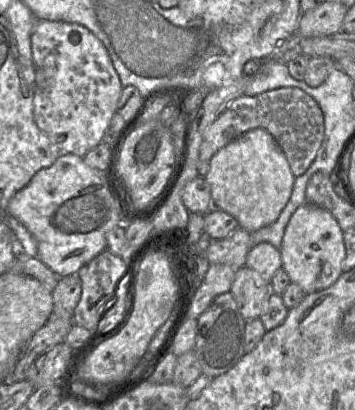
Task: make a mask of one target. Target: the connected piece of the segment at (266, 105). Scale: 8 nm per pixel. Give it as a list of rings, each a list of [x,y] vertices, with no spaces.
[[[282,87],[259,95],[242,95],[207,128],[200,146],[198,174],[205,177],[212,157],[224,146],[255,128],[267,130],[283,150],[295,177],[304,174],[314,161],[325,131],[324,114],[309,94],[296,87]]]

